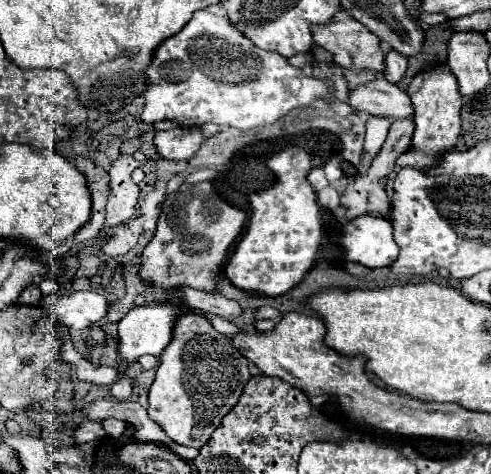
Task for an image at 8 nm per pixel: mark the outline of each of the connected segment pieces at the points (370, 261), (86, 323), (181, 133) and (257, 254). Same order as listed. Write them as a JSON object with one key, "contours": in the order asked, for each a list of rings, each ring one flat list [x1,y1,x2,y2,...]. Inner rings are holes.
{"contours":[[[361,215,343,227,341,245,349,261,365,267,389,267,399,255,393,239,393,227,383,217]],[[73,291,65,295,43,297,51,315,69,329,85,329,105,317,109,301,95,291]],[[175,127,171,131,157,131,153,143,165,159,189,159,201,147,203,133,199,127]],[[289,147,287,151,279,151,269,159,267,167,271,167,277,181,269,189,251,195,251,219,247,223,241,241,237,243,237,249,233,251,231,259,225,265,225,273,231,279,231,283,243,291,261,295,283,295,293,285,297,285,305,277,305,273,313,267,315,253,321,245,321,213,317,195,307,181,307,173,311,171,311,159,305,149]]]}

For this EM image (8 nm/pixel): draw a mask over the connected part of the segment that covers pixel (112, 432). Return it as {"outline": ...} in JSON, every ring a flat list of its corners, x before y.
{"outline":[[105,419,105,421,103,421,103,429,105,429,105,433,116,440,120,439,124,434,125,428,125,422,117,419]]}

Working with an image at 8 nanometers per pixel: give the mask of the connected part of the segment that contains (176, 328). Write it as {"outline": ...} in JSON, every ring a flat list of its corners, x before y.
{"outline":[[189,309,173,325,173,339,159,355,157,377,149,389,149,417,179,445,201,449,221,419,237,405,249,381,247,359,231,341,213,329,207,317]]}

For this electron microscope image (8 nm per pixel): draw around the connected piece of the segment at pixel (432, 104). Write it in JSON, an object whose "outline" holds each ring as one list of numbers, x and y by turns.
{"outline":[[435,63,431,67,425,67,419,71,409,87,407,93,415,105,415,133,413,133,413,147,407,153,401,153,395,159,397,167,417,167,417,169,429,169,433,167,439,159,437,155,449,151,455,147,459,135,461,135,461,105,463,105,463,95,459,93,457,77,453,77,451,69,447,63]]}

